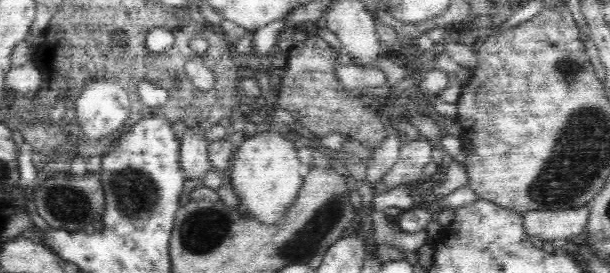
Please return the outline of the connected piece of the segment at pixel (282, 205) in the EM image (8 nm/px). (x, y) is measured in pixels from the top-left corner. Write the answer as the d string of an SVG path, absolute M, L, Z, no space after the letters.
M262 127L254 136L246 137L240 147L234 150L231 160L231 168L227 172L227 179L232 184L232 189L241 201L241 207L249 211L249 215L255 217L264 225L278 225L282 217L286 215L288 207L298 197L302 183L304 183L304 166L298 159L297 149L293 146L294 141L284 138L280 132Z

